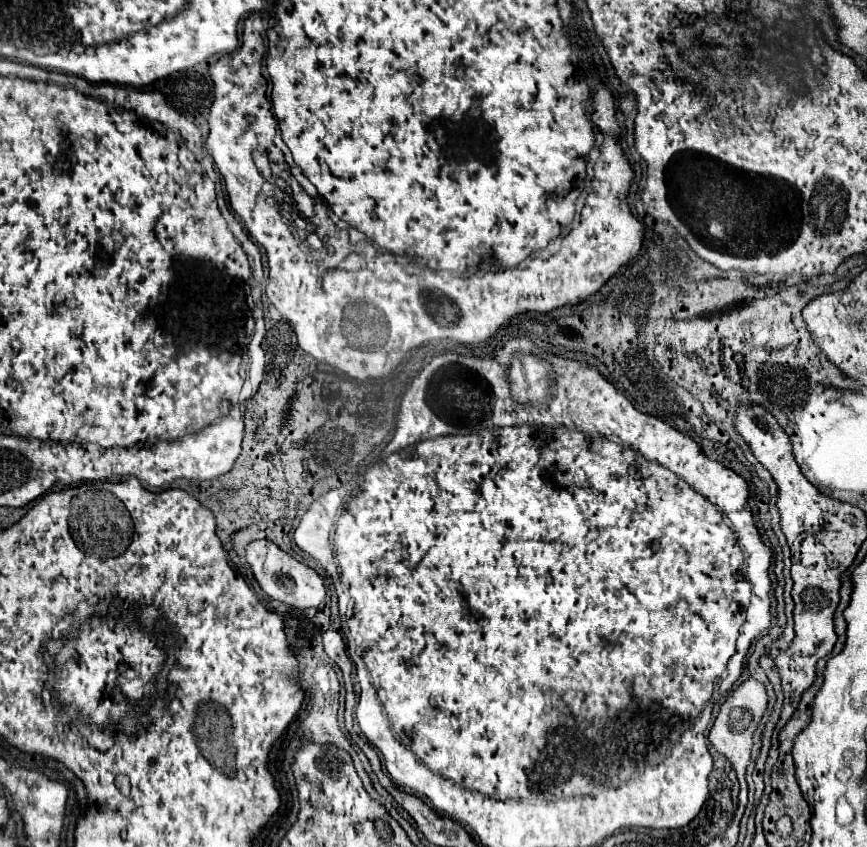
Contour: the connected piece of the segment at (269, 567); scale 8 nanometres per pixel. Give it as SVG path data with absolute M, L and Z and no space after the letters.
M266 539L252 541L246 547L246 561L252 567L254 577L260 583L260 587L272 599L278 599L278 601L288 603L288 605L298 607L298 609L308 609L308 607L318 607L320 601L326 597L326 587L324 587L322 577L314 569L298 563L294 557L290 557L288 553L284 553L272 541L266 541Z

